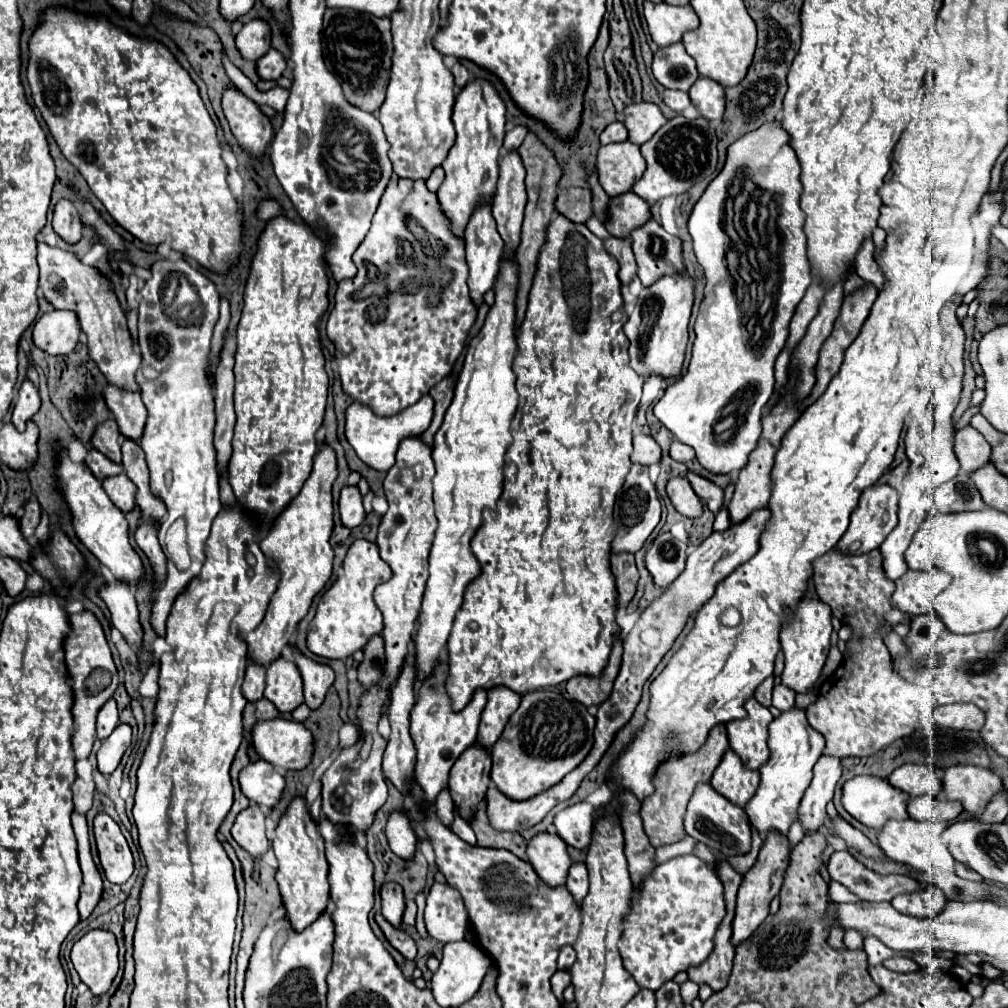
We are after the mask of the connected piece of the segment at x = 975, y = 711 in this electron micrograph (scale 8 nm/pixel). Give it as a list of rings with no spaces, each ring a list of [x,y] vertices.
[[[949,704],[935,710],[935,720],[943,728],[981,730],[985,724],[985,714],[973,704]]]

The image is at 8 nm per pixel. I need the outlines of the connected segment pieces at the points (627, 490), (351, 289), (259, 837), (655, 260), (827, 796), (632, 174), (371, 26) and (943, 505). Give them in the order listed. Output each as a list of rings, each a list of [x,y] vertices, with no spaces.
[[[633,464],[621,492],[617,494],[617,502],[615,502],[617,534],[613,540],[613,552],[623,552],[623,550],[637,552],[643,546],[643,542],[649,538],[653,528],[659,524],[659,518],[661,518],[661,502],[659,502],[653,482],[649,480],[647,466]]]
[[[395,178],[395,180],[389,182],[387,190],[385,190],[385,194],[381,198],[381,204],[379,204],[379,208],[373,216],[371,230],[365,236],[365,240],[361,242],[361,246],[355,250],[353,262],[357,264],[357,276],[351,278],[351,280],[339,282],[339,288],[337,288],[337,294],[335,294],[335,306],[333,306],[333,312],[331,312],[329,322],[327,322],[327,334],[329,334],[331,342],[335,344],[335,362],[337,362],[337,368],[339,368],[343,390],[349,396],[353,396],[355,400],[361,400],[363,404],[371,406],[375,414],[393,416],[393,414],[405,410],[407,406],[415,404],[421,396],[425,396],[431,390],[431,386],[435,386],[439,380],[443,380],[453,370],[453,364],[457,362],[457,358],[461,356],[461,352],[465,348],[467,334],[469,334],[471,326],[477,320],[477,308],[469,300],[469,288],[467,288],[469,270],[467,270],[467,262],[465,262],[465,242],[459,240],[451,232],[449,220],[443,216],[443,212],[439,208],[439,202],[437,202],[437,196],[427,190],[423,180],[413,182],[413,180]]]
[[[257,804],[245,808],[231,828],[233,838],[241,848],[245,848],[253,856],[263,856],[269,850],[267,840],[267,826],[265,826],[265,814]]]
[[[645,222],[631,234],[631,240],[643,286],[651,286],[661,276],[679,274],[685,268],[681,260],[681,240],[671,236],[659,222]]]
[[[821,756],[813,768],[813,782],[799,804],[799,822],[805,834],[823,830],[825,806],[831,802],[839,778],[841,778],[841,760]]]
[[[633,142],[607,144],[599,148],[597,170],[603,190],[613,198],[631,190],[631,186],[645,172],[645,158],[639,152],[639,146]]]
[[[327,8],[323,18],[323,58],[325,66],[337,76],[349,104],[375,112],[385,100],[391,70],[391,22],[345,8]]]
[[[957,474],[953,480],[941,484],[935,494],[935,508],[939,512],[969,512],[969,510],[981,510],[985,508],[979,490],[971,482],[969,474]]]

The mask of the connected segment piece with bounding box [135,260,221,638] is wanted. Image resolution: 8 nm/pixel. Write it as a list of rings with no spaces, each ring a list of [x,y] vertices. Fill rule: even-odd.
[[[161,260],[155,264],[155,268],[151,268],[151,272],[155,272],[155,276],[151,276],[151,280],[145,282],[143,290],[141,290],[141,304],[139,304],[139,350],[141,350],[141,368],[135,372],[135,380],[137,386],[141,390],[141,400],[147,408],[147,424],[145,424],[145,432],[141,438],[141,448],[147,454],[147,466],[151,472],[151,492],[153,496],[157,496],[165,508],[167,514],[159,524],[159,540],[161,546],[165,550],[165,534],[169,530],[169,526],[177,520],[177,518],[185,518],[187,524],[187,546],[189,546],[189,554],[191,554],[191,568],[187,572],[179,572],[175,568],[175,564],[169,560],[167,564],[167,580],[161,586],[161,590],[155,596],[155,604],[151,608],[151,626],[155,630],[155,634],[159,638],[165,638],[165,622],[167,616],[171,612],[173,602],[177,600],[177,596],[181,596],[181,590],[185,590],[189,586],[189,582],[199,576],[201,572],[201,564],[205,562],[205,540],[211,532],[211,524],[215,520],[215,516],[221,510],[221,502],[219,502],[219,476],[215,470],[215,448],[213,448],[213,428],[215,428],[215,404],[213,404],[213,382],[207,378],[205,374],[205,366],[207,366],[207,356],[209,356],[209,346],[211,346],[211,336],[213,336],[213,326],[219,318],[219,294],[213,286],[213,282],[201,274],[197,268],[193,268],[187,260]],[[169,272],[179,272],[183,274],[189,284],[197,290],[203,308],[205,308],[205,316],[197,326],[179,326],[175,320],[167,318],[163,314],[163,304],[161,304],[161,292],[165,288],[165,280],[169,276]]]

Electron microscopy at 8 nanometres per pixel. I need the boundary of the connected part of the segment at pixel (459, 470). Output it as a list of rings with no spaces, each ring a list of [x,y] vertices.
[[[503,260],[495,282],[495,304],[489,310],[477,338],[473,338],[469,344],[455,384],[455,398],[447,408],[439,432],[435,434],[433,460],[437,474],[433,478],[433,488],[439,528],[429,554],[429,580],[419,614],[417,634],[413,638],[413,658],[419,682],[433,674],[433,668],[443,660],[455,614],[463,604],[465,588],[481,574],[479,560],[475,560],[471,550],[471,538],[475,536],[477,528],[481,528],[483,512],[495,512],[503,490],[503,456],[513,442],[509,424],[513,412],[517,410],[515,374],[511,368],[517,352],[515,290],[517,264],[515,260]]]

